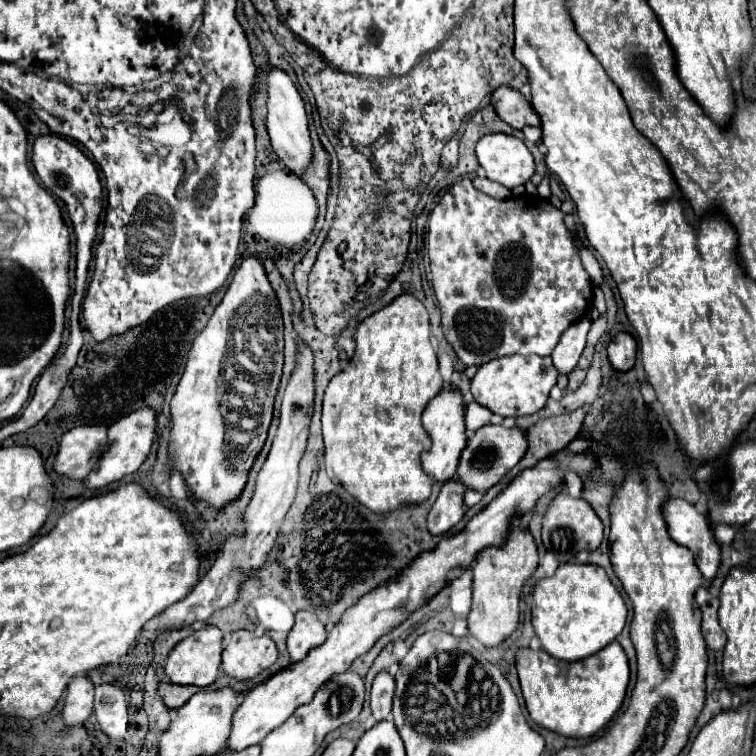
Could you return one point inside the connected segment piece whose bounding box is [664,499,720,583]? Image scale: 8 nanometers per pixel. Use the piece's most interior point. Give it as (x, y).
(686, 526)

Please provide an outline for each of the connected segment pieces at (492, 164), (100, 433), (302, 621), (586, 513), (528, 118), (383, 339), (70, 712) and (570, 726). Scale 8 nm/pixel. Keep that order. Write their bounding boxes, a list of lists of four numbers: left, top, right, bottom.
[[476,135,534,189],[54,425,108,479],[288,611,326,663],[542,491,602,563],[492,87,540,129],[322,295,442,513],[62,675,94,727],[516,641,630,739]]

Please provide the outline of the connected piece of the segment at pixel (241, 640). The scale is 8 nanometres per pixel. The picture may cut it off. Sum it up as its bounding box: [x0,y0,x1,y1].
[222,631,278,681]

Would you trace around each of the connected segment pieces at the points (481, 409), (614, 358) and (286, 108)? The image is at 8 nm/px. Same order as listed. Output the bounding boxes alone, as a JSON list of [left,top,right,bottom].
[[466,401,492,435],[608,333,636,371],[266,67,312,175]]

